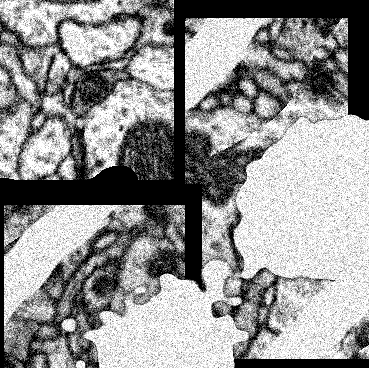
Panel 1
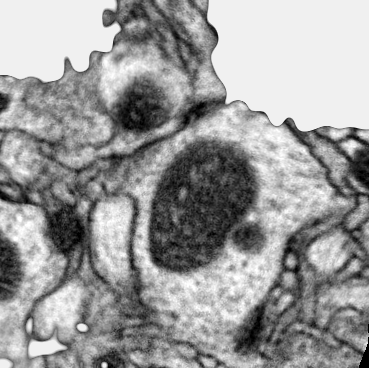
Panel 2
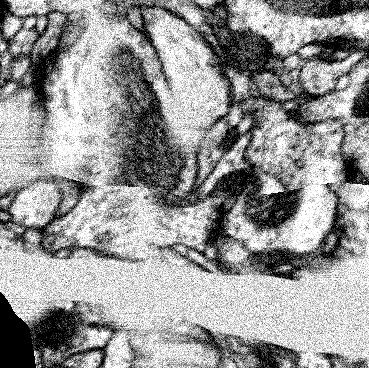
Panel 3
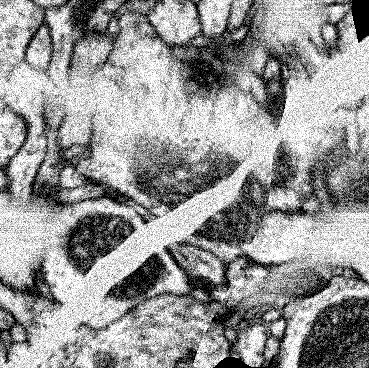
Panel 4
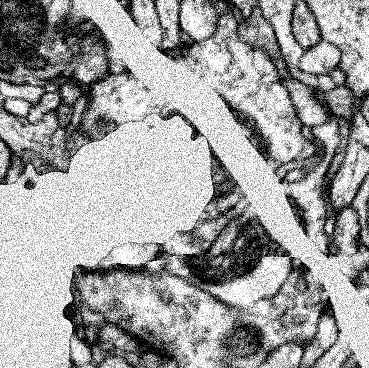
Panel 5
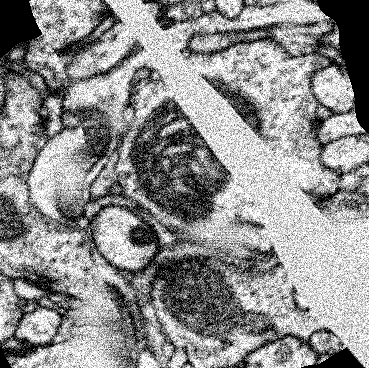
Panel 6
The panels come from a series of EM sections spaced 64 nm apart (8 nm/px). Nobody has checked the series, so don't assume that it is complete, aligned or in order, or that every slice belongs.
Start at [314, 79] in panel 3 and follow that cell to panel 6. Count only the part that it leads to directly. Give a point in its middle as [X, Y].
[41, 326]

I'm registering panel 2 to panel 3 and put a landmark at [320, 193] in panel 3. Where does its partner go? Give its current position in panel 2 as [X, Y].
[109, 72]

